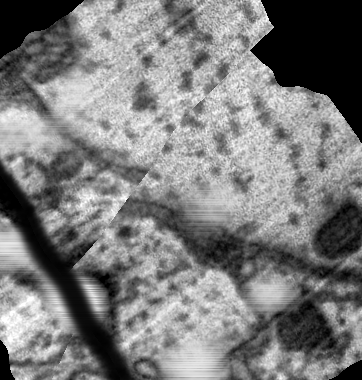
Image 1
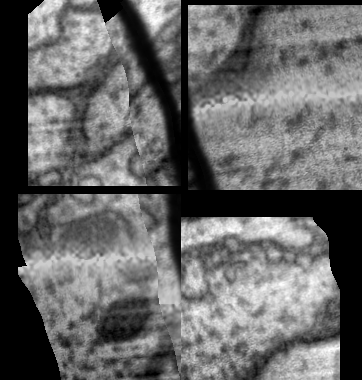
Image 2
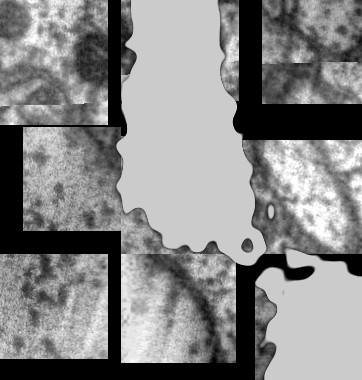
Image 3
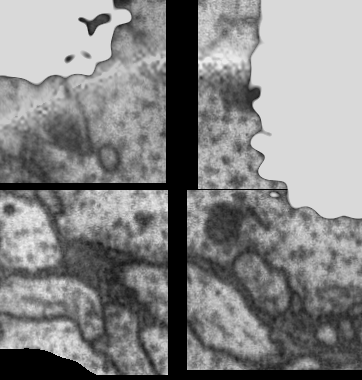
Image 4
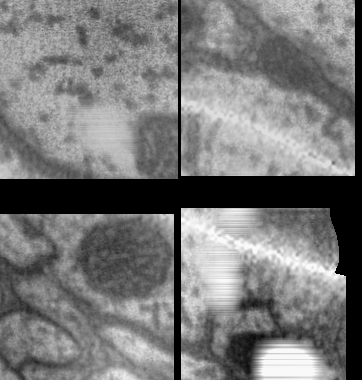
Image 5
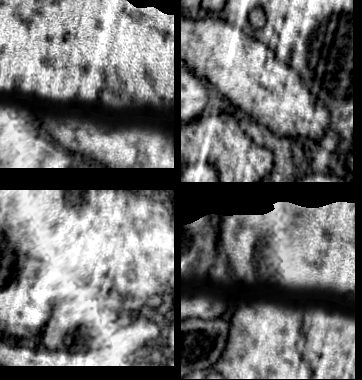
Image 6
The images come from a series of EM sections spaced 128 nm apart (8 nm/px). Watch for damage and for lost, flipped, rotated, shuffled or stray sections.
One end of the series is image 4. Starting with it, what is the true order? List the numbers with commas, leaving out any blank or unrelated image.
4, 3, 2, 6, 1, 5

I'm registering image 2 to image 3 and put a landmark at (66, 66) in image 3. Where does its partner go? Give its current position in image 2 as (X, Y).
(151, 342)

